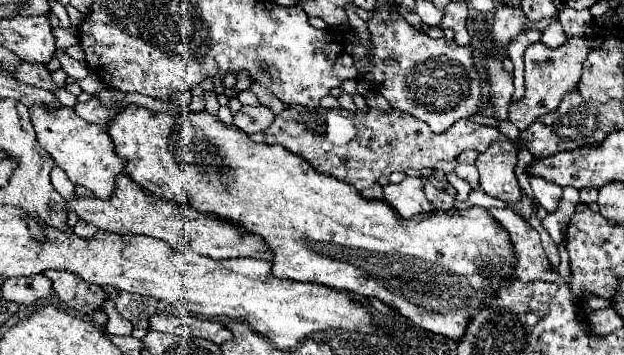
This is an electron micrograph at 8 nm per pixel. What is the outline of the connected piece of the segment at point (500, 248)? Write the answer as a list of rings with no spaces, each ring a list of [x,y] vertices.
[[[128,105],[124,107],[124,111],[120,111],[110,123],[108,123],[108,135],[114,141],[116,153],[126,161],[126,173],[146,191],[150,191],[152,195],[166,199],[166,201],[188,201],[190,205],[194,205],[196,211],[200,213],[208,213],[208,215],[216,215],[220,219],[226,219],[230,223],[236,223],[242,231],[252,233],[262,237],[268,247],[272,249],[272,275],[274,277],[282,277],[282,279],[296,279],[296,281],[310,281],[310,283],[320,283],[332,289],[344,289],[344,291],[352,291],[352,293],[360,293],[366,297],[378,297],[382,303],[386,303],[388,307],[392,307],[394,311],[398,311],[400,315],[408,317],[414,325],[420,325],[422,329],[430,331],[430,333],[440,333],[446,335],[450,339],[460,339],[460,335],[464,335],[464,327],[468,325],[468,319],[480,309],[480,305],[486,299],[486,287],[490,287],[490,283],[486,281],[488,277],[494,279],[494,283],[498,279],[504,279],[512,273],[512,263],[514,263],[514,253],[512,247],[508,243],[508,233],[492,219],[492,215],[488,213],[488,209],[484,207],[470,207],[470,209],[450,209],[450,211],[430,211],[424,215],[416,215],[412,219],[400,219],[396,215],[396,211],[392,211],[392,207],[388,207],[388,203],[384,201],[368,201],[364,199],[352,185],[332,179],[330,175],[320,175],[318,171],[314,171],[310,167],[308,161],[300,159],[294,153],[288,153],[282,145],[268,145],[268,143],[254,143],[248,139],[248,135],[244,131],[240,131],[236,125],[226,125],[222,123],[216,115],[210,115],[208,111],[200,111],[200,113],[182,113],[182,115],[166,115],[166,113],[154,113],[150,109],[138,107],[138,105]]]

